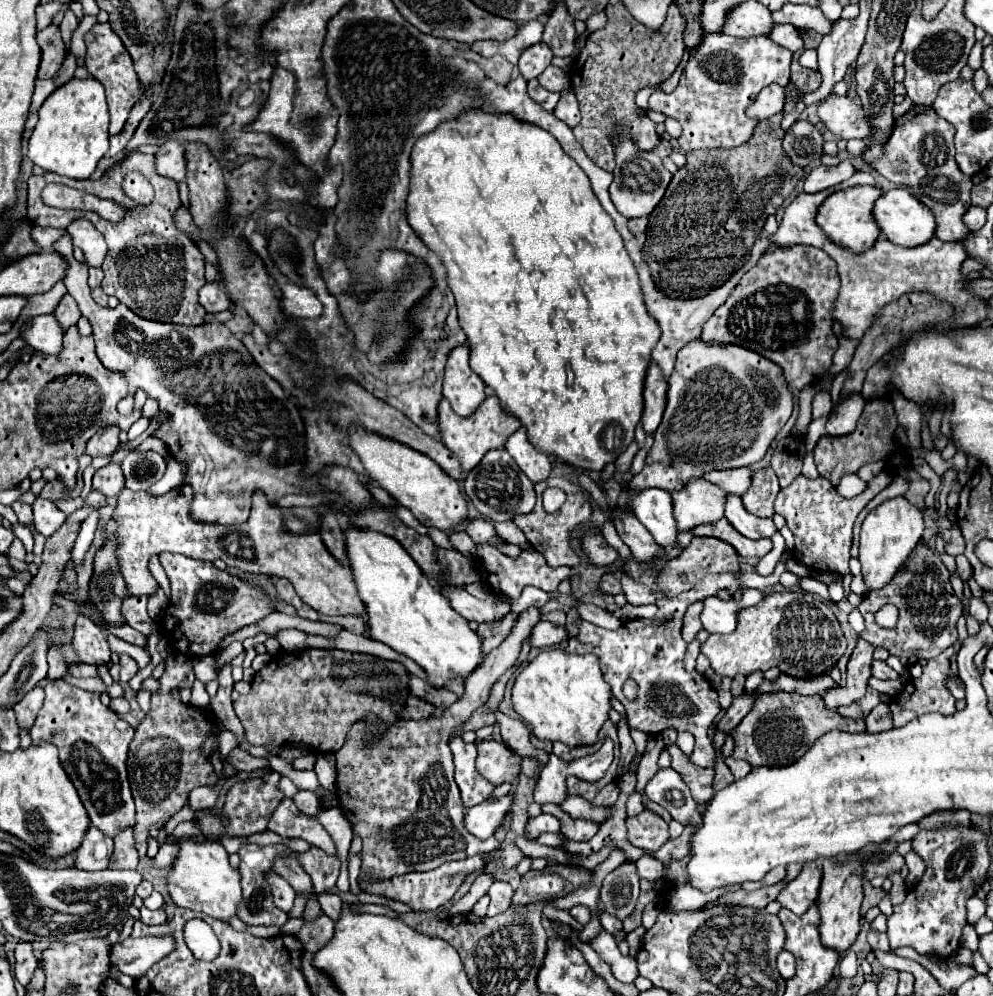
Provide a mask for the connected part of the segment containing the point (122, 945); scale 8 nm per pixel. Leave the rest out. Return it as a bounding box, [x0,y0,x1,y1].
[109,938,173,980]

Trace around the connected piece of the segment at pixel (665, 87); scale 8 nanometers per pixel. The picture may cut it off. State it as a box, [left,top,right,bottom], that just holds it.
[659,47,689,93]

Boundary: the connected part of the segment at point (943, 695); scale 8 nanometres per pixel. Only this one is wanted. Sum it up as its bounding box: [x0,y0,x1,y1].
[889,642,961,728]

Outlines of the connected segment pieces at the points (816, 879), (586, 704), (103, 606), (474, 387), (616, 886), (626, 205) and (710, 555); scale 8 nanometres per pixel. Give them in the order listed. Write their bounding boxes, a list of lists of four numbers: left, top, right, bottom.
[[779,862,821,914],[513,650,611,748],[89,540,125,626],[443,346,485,418],[601,862,639,920],[609,126,673,218],[657,538,739,596]]

